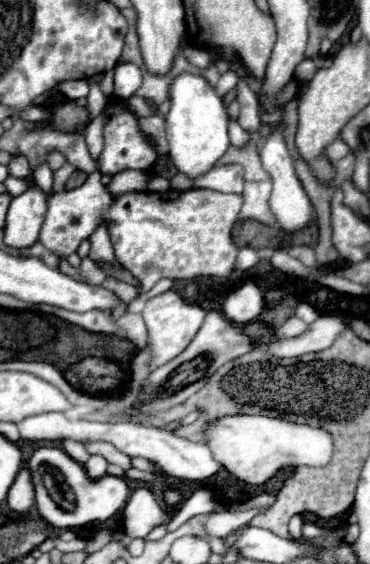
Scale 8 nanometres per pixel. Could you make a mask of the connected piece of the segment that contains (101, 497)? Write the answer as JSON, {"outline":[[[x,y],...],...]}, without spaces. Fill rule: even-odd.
{"outline":[[[38,448],[32,454],[32,484],[40,516],[56,528],[76,528],[88,522],[104,522],[114,516],[128,500],[125,478],[106,475],[100,480],[90,480],[84,466],[70,458],[62,448]]]}

